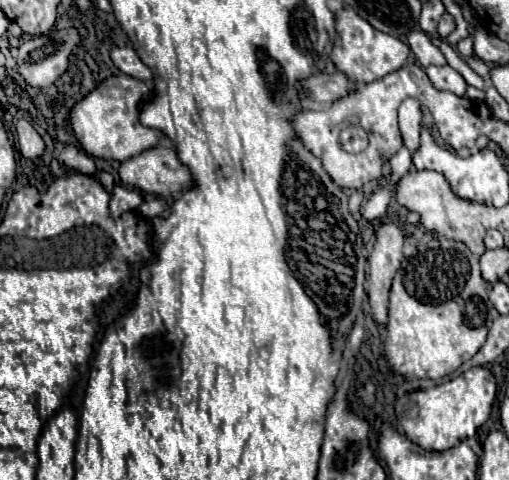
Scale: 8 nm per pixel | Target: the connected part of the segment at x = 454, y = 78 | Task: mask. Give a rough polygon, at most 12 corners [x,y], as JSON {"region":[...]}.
{"region":[[450,65],[426,67],[440,91],[464,97],[468,83]]}

